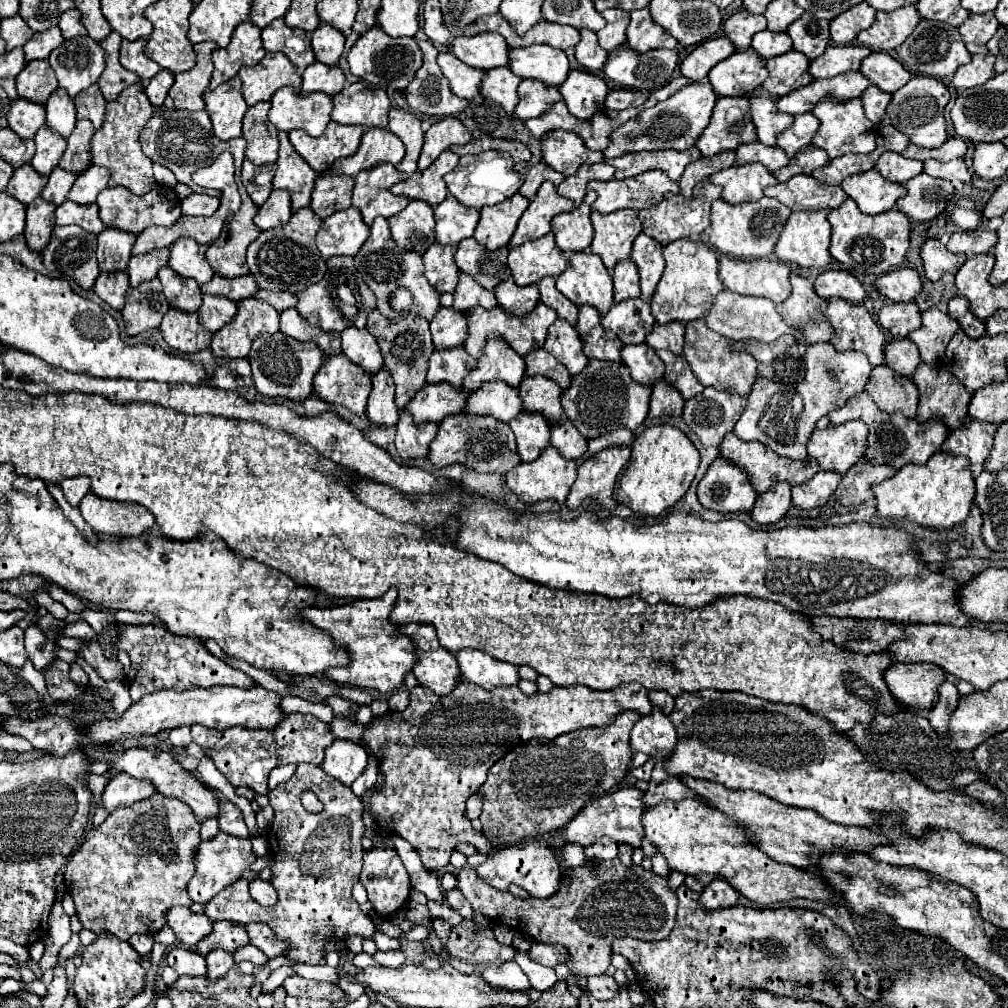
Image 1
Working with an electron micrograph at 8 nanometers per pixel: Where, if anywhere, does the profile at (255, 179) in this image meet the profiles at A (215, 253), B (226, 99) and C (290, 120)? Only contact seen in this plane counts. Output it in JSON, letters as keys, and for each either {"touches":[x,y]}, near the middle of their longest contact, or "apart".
{"A":{"touches":[248,194]},"B":"apart","C":"apart"}

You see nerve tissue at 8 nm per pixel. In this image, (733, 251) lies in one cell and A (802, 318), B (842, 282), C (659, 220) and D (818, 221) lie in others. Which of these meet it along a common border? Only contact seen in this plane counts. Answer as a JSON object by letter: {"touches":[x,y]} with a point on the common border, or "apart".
{"A":"apart","B":"apart","C":{"touches":[710,209]},"D":{"touches":[779,234]}}

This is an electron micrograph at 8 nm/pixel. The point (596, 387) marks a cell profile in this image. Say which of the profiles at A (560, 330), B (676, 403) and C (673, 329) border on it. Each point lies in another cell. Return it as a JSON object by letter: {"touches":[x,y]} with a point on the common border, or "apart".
{"A":{"touches":[582,369]},"B":{"touches":[649,401]},"C":"apart"}

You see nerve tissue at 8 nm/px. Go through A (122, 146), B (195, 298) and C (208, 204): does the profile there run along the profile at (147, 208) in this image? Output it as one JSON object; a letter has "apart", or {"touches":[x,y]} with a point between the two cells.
{"A":{"touches":[131,191]},"B":"apart","C":{"touches":[179,207]}}

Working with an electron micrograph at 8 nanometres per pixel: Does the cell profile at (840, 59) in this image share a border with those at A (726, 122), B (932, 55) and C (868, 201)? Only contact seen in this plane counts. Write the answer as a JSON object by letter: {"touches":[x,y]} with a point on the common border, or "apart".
{"A":"apart","B":"apart","C":"apart"}

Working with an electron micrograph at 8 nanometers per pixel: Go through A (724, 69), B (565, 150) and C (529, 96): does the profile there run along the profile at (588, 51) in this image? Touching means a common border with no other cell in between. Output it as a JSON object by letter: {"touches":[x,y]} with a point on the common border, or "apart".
{"A":"apart","B":"apart","C":"apart"}

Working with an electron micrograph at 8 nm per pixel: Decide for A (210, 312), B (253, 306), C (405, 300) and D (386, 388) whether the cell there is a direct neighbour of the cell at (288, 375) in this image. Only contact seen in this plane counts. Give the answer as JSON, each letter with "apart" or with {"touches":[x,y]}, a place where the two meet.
{"A":"apart","B":{"touches":[258,337]},"C":"apart","D":"apart"}

